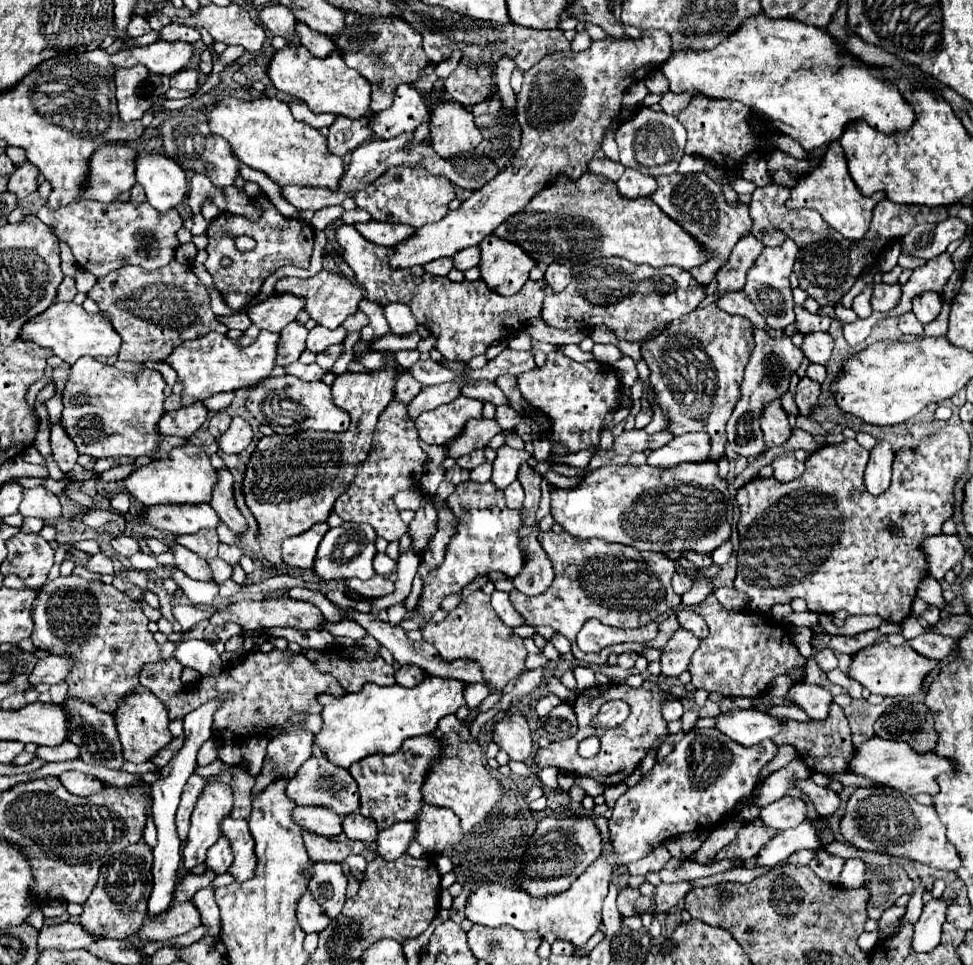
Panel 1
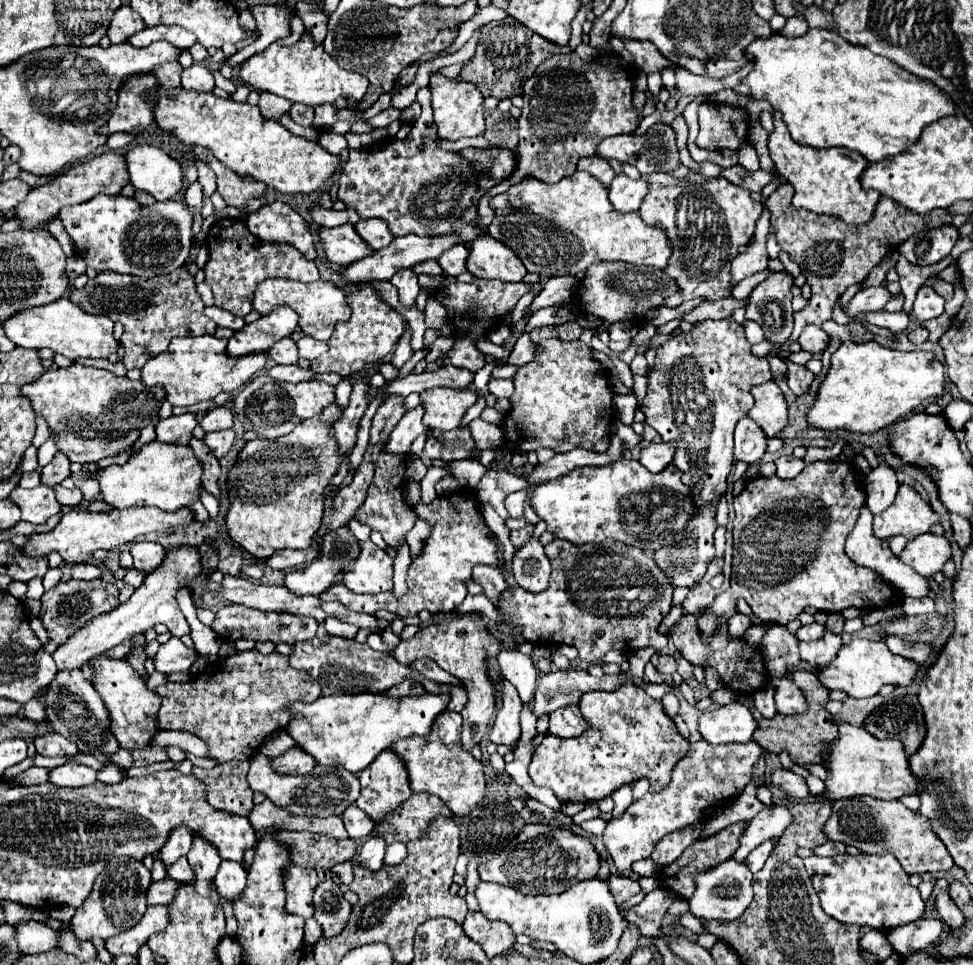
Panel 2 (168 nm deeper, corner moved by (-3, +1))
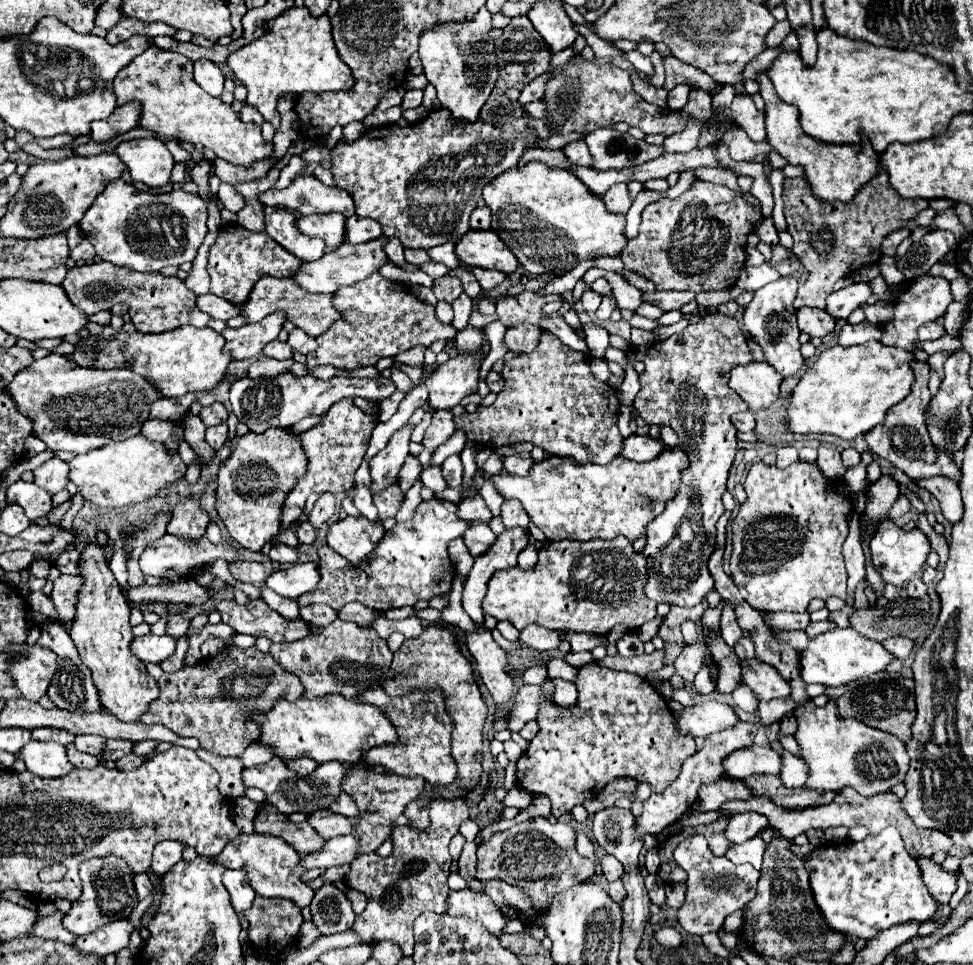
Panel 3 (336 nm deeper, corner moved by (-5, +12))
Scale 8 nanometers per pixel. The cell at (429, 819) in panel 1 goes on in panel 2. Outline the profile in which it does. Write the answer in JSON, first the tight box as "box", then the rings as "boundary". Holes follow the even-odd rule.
{"box":[373,793,453,845],"boundary":[[[413,793],[391,815],[377,821],[373,833],[383,837],[387,845],[395,841],[415,841],[423,831],[427,831],[427,823],[431,823],[435,815],[451,817],[453,813],[447,811],[447,805],[435,795]]]}

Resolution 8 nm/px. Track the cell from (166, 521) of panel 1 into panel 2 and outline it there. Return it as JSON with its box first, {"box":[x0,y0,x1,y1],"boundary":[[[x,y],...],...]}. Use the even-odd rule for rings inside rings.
{"box":[21,507,193,563],"boundary":[[[135,507],[123,511],[109,511],[109,513],[91,513],[91,511],[69,511],[63,515],[59,525],[49,533],[33,533],[27,537],[21,551],[29,557],[47,557],[51,553],[59,553],[65,563],[91,563],[93,551],[97,549],[115,549],[127,541],[133,541],[139,535],[151,531],[163,531],[177,525],[187,525],[193,521],[193,513],[187,507],[181,507],[173,513],[159,511],[155,507]]]}

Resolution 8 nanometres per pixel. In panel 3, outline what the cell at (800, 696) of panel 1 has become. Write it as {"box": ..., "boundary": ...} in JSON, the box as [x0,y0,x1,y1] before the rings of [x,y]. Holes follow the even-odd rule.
{"box":[741,658,791,700],"boundary":[[[755,658],[749,662],[741,662],[741,668],[743,684],[747,684],[757,694],[759,700],[787,698],[791,694],[789,684],[785,684],[785,678],[771,664],[765,664]]]}

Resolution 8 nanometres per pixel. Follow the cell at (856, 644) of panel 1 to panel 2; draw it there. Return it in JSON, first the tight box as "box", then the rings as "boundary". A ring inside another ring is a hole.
{"box":[797,623,825,641],"boundary":[[[811,623],[811,625],[803,625],[799,631],[797,631],[797,639],[799,641],[815,641],[815,639],[821,639],[823,637],[823,631],[825,627],[819,625],[819,623]]]}

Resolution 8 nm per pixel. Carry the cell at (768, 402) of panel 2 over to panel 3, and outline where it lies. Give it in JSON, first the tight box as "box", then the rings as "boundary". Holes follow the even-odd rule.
{"box":[729,362,783,410],"boundary":[[[765,362],[735,366],[729,386],[749,404],[751,410],[765,410],[779,398],[783,376]]]}

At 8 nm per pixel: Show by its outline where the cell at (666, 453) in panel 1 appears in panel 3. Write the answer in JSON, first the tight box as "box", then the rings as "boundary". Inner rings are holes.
{"box":[621,434,665,462],"boundary":[[[631,434],[623,442],[621,456],[629,458],[629,460],[635,460],[635,462],[649,462],[649,460],[655,460],[661,454],[663,448],[665,448],[665,444],[663,444],[661,438]]]}

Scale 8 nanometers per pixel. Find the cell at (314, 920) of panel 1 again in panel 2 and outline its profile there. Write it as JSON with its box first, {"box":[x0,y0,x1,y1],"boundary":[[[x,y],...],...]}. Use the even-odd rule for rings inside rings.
{"box":[283,865,319,919],"boundary":[[[289,865],[285,867],[283,873],[283,887],[287,893],[285,909],[293,915],[299,915],[303,919],[313,917],[313,889],[317,887],[319,879],[315,869],[305,869],[299,865]]]}

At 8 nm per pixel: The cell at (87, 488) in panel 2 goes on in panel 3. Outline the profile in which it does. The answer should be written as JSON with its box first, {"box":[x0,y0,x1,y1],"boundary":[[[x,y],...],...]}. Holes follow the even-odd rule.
{"box":[65,492,85,530],"boundary":[[[79,492],[70,498],[70,508],[65,514],[65,530],[72,528],[74,518],[79,510],[83,507],[84,503],[85,499]]]}

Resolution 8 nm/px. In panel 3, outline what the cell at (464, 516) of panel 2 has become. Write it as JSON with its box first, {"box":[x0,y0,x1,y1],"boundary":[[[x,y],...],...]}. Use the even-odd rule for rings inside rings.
{"box":[297,498,469,610],"boundary":[[[439,498],[423,500],[409,522],[397,522],[395,528],[385,534],[385,538],[379,542],[379,546],[359,570],[353,570],[343,556],[323,544],[317,550],[321,558],[321,582],[313,592],[307,592],[297,602],[299,606],[323,602],[329,604],[333,610],[341,610],[341,606],[345,606],[347,602],[361,602],[369,608],[389,610],[413,606],[415,602],[429,600],[433,596],[447,596],[455,580],[447,546],[451,540],[463,538],[467,528],[469,522],[457,516],[457,504]]]}

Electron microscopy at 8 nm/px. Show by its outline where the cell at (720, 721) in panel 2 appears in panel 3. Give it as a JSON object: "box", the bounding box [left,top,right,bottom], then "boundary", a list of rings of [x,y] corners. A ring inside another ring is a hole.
{"box":[677,700,737,736],"boundary":[[[707,700],[701,702],[693,708],[685,708],[681,716],[677,718],[677,728],[681,734],[691,734],[691,736],[709,736],[715,732],[721,732],[733,724],[737,724],[737,714],[729,704],[717,702],[717,700]]]}

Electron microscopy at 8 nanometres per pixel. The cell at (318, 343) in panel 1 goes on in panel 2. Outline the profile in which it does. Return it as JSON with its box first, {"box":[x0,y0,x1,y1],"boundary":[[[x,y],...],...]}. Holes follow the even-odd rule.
{"box":[297,337,327,359],"boundary":[[[301,337],[297,341],[297,349],[299,349],[299,355],[301,357],[315,359],[315,357],[319,357],[319,355],[323,355],[327,351],[327,343],[317,341],[317,339],[311,339],[311,337]]]}

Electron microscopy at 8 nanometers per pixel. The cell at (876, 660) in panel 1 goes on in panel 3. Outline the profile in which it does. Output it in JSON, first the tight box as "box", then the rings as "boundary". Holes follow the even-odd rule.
{"box":[801,628,895,686],"boundary":[[[837,628],[833,632],[825,632],[823,636],[817,636],[809,640],[809,646],[801,652],[801,666],[803,666],[803,680],[807,684],[823,684],[823,686],[843,686],[859,678],[873,676],[881,670],[885,670],[887,664],[891,664],[895,656],[883,648],[881,642],[869,640],[853,628]]]}

